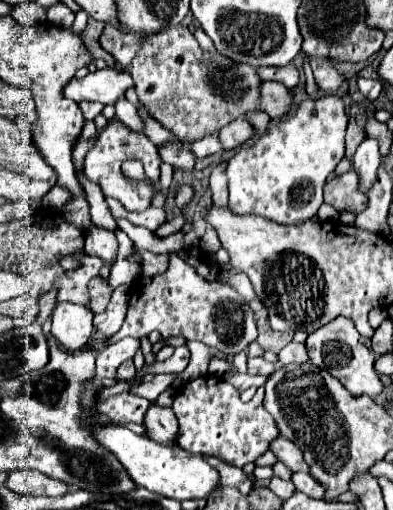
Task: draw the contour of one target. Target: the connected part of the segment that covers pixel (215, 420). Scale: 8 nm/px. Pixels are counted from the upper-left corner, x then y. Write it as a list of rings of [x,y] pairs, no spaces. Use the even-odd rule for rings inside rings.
[[[201,376],[183,384],[175,394],[172,409],[179,420],[177,446],[187,452],[217,456],[223,462],[245,466],[263,456],[271,442],[279,438],[279,428],[271,414],[263,408],[263,388],[251,398],[251,402],[241,402],[239,392],[217,376]]]

